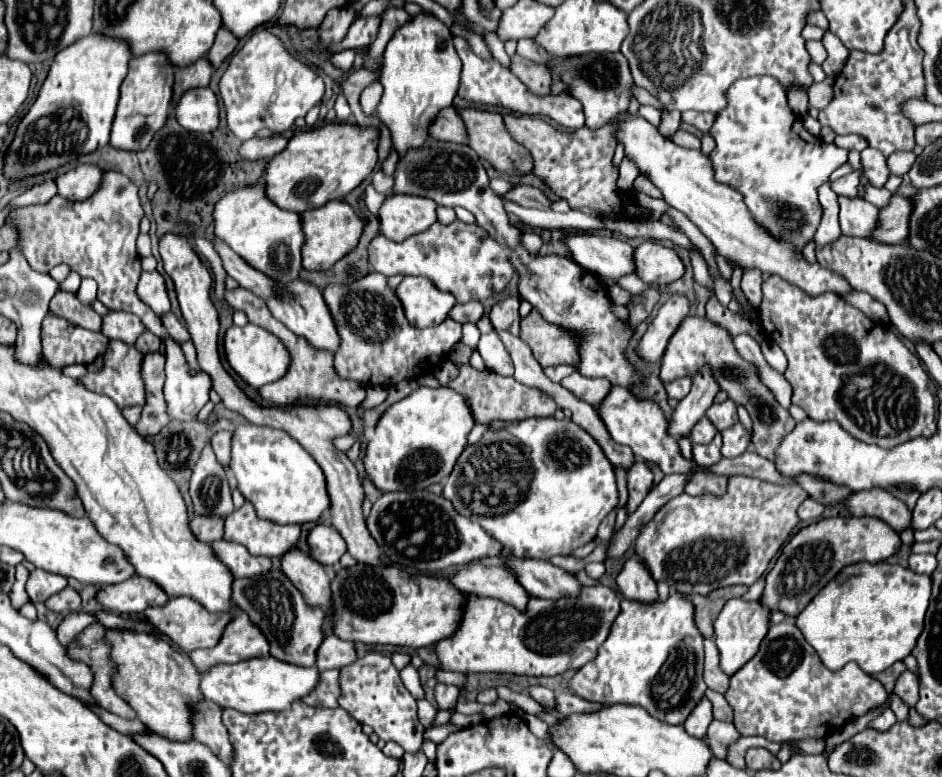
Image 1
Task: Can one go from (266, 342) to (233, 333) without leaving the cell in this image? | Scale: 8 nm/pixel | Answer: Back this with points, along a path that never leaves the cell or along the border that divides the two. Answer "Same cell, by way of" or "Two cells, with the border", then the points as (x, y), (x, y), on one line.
Same cell, by way of (242, 349), (237, 336)

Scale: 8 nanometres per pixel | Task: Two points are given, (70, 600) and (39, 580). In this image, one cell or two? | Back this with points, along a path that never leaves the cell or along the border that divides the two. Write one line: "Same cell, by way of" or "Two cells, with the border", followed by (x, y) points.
Two cells, with the border (45, 603), (50, 597), (52, 597), (52, 595), (60, 593), (60, 591), (63, 591), (68, 586)

